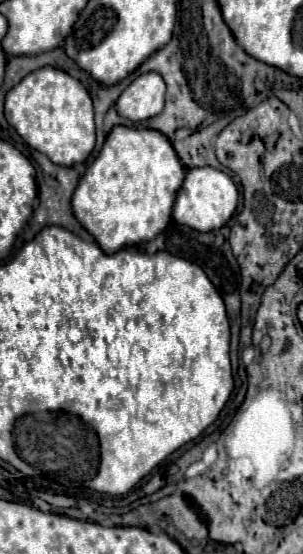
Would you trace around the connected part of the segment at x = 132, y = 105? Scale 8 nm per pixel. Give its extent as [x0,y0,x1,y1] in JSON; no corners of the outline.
[115,73,165,121]

